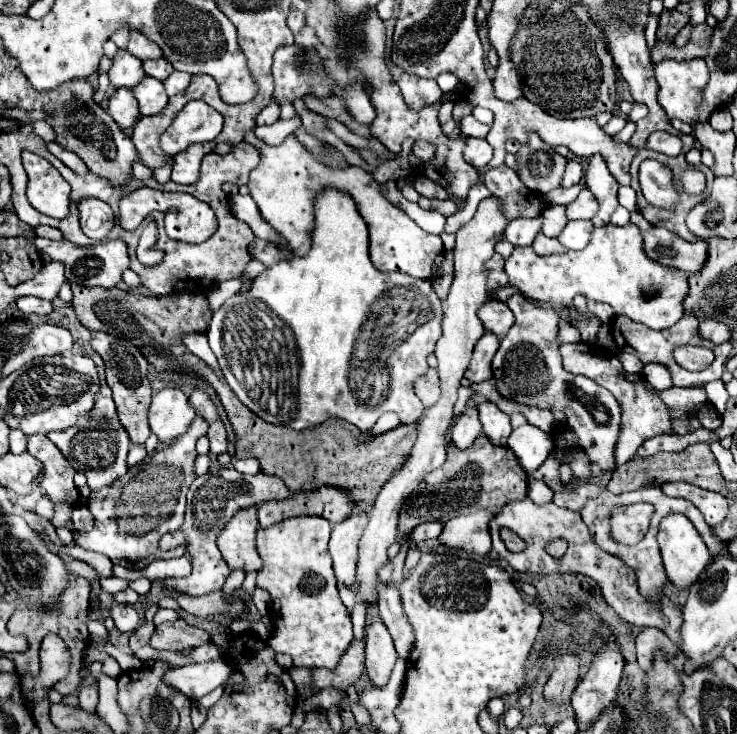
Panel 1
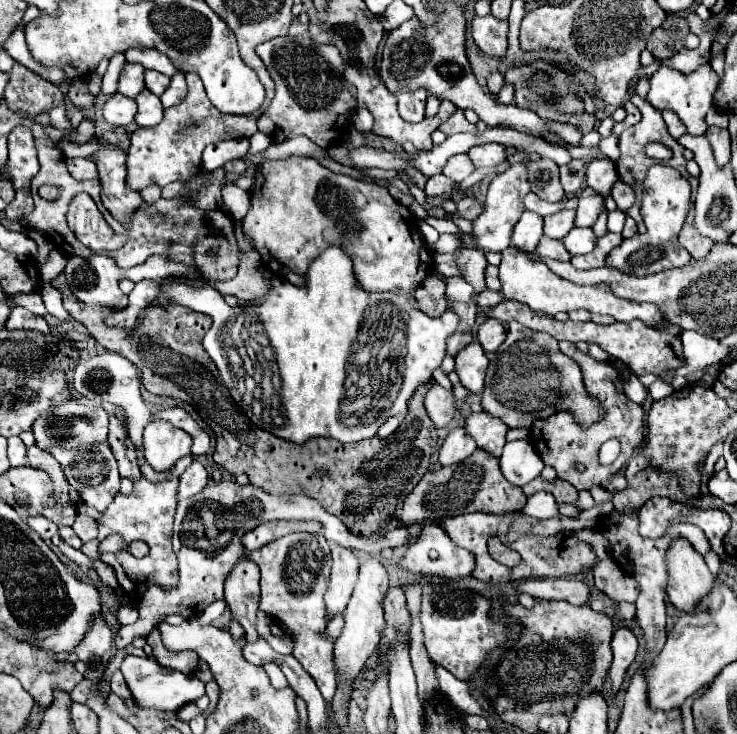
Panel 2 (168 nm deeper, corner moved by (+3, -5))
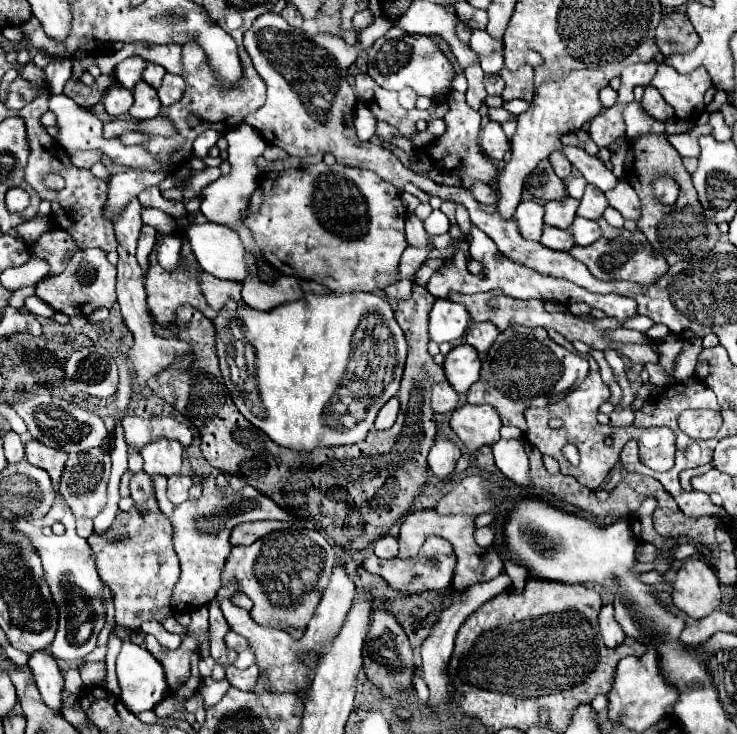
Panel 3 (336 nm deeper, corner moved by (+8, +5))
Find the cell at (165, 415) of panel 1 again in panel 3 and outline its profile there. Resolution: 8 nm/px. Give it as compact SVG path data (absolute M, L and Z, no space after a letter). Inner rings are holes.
M158 439L142 449L144 471L148 475L164 475L164 477L180 475L182 457L184 457L184 447L180 447L178 441Z

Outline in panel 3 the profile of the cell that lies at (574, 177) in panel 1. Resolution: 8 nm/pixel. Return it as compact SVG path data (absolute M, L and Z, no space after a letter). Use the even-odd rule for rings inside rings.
M554 151L554 153L550 155L550 163L552 163L552 167L554 167L554 171L556 171L556 175L558 175L560 179L566 179L566 177L570 175L572 165L570 165L570 161L568 161L560 151Z

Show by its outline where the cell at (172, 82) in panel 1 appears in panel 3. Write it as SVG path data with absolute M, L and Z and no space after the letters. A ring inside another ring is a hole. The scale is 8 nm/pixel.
M166 73L162 87L158 89L158 97L160 97L162 105L172 105L172 103L180 101L182 95L184 95L184 79L180 75Z

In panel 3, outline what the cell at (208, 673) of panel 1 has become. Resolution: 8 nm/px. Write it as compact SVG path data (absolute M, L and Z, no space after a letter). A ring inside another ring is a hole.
M132 641L122 643L122 649L116 659L116 673L118 673L118 683L122 689L120 701L134 715L148 711L148 709L154 709L164 699L164 695L168 691L168 683L166 683L162 665L144 647L140 647Z

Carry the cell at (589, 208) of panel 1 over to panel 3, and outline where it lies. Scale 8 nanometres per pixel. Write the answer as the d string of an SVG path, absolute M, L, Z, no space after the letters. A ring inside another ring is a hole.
M588 185L584 191L584 197L580 199L580 207L578 207L578 215L586 217L586 219L600 219L604 209L608 207L608 199L606 195L596 189L594 185Z

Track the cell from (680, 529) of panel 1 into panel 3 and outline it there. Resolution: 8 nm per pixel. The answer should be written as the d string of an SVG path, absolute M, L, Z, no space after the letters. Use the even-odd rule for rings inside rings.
M686 559L672 585L674 605L692 619L704 619L720 605L720 581L710 565L700 559Z

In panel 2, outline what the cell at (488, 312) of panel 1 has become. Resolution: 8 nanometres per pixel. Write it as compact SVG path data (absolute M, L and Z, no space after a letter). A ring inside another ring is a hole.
M485 319L477 331L477 339L487 353L497 351L497 347L505 341L505 335L507 335L507 323L501 323L499 319Z

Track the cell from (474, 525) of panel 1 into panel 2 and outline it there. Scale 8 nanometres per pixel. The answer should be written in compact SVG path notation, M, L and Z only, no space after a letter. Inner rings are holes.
M425 525L421 537L409 545L399 565L417 577L439 575L455 579L471 575L473 553L457 547L441 527Z

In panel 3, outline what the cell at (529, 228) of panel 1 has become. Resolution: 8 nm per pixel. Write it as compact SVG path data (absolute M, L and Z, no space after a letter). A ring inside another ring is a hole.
M522 201L516 207L514 219L520 225L520 233L524 239L540 241L540 233L544 229L544 207L536 201Z

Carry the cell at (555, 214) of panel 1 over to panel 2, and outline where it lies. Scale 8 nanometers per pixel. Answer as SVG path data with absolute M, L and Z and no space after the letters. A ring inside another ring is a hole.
M559 211L555 215L547 215L545 217L545 235L551 237L551 239L563 239L573 227L573 217L575 217L575 211Z

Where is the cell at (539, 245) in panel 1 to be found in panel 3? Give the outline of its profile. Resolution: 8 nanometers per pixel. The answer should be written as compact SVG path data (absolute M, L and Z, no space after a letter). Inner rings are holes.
M550 225L544 227L540 243L544 247L556 249L556 251L570 251L576 245L572 241L572 233L570 231L564 231L564 229L558 229L558 227L550 227Z

